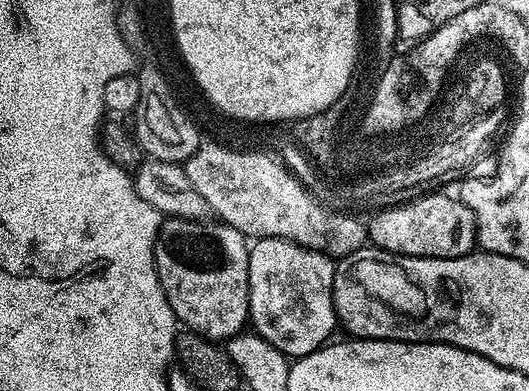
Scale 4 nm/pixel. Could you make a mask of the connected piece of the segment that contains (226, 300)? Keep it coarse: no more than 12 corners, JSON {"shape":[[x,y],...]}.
{"shape":[[166,218],[155,266],[176,318],[216,343],[249,321],[248,238]]}

